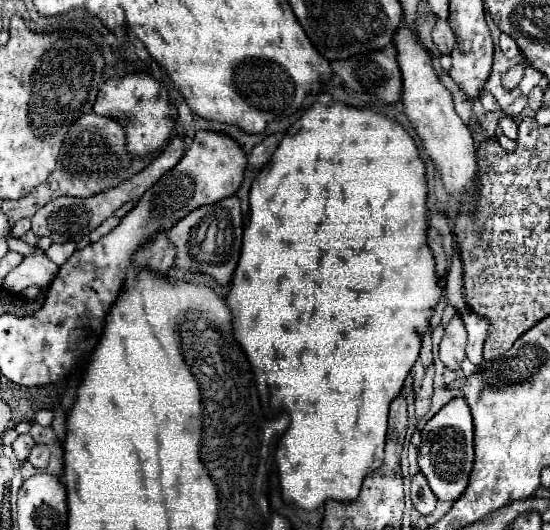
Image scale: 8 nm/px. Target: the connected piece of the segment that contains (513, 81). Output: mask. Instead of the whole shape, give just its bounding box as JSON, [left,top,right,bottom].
[503,63,525,89]

